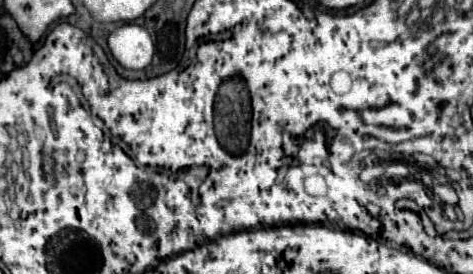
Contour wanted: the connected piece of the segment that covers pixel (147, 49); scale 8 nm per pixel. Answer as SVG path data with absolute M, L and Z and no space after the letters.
M139 24L119 26L109 36L109 50L123 68L143 70L153 58L153 40Z

